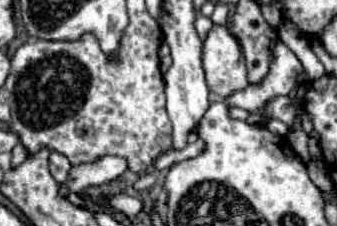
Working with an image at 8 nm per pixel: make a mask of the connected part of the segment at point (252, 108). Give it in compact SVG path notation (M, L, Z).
M281 40L275 42L271 68L261 82L249 84L245 90L237 90L225 98L225 104L229 108L239 106L249 112L259 112L267 100L289 94L297 76L303 72L303 66L297 56L283 44Z

